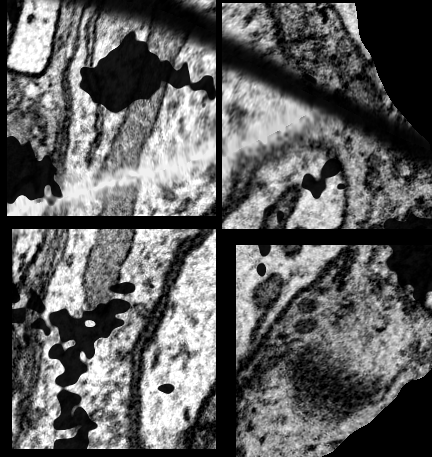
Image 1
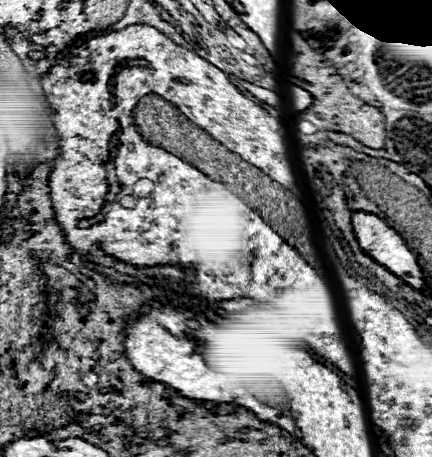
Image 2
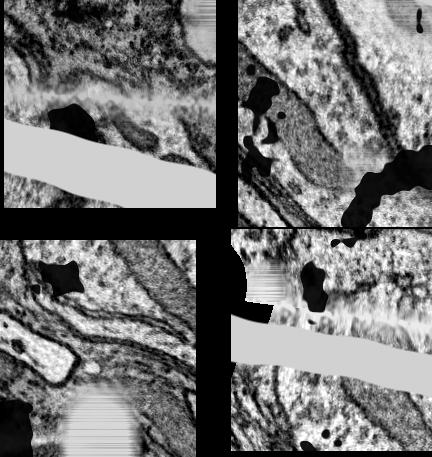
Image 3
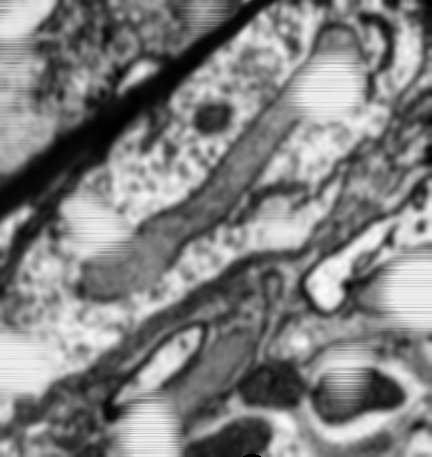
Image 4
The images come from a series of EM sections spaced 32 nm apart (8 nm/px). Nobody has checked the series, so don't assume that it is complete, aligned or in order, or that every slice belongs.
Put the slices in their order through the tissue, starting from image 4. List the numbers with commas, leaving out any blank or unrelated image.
4, 2, 3, 1

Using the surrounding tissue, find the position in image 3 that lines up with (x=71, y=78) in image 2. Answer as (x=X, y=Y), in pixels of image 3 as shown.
(x=304, y=255)

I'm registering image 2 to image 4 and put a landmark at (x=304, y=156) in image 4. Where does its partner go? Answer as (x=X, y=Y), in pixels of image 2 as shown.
(x=274, y=150)

